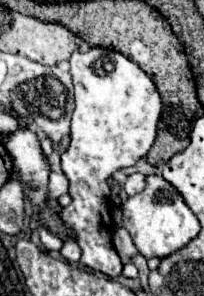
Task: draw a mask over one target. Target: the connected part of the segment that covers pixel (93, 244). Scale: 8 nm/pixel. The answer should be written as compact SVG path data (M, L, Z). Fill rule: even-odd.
M92 47L86 53L72 53L70 57L70 71L72 71L72 83L74 83L74 97L76 97L76 107L72 113L70 121L70 145L62 153L62 171L68 179L68 193L72 197L72 203L62 207L60 219L68 229L74 231L76 243L82 249L80 263L90 267L92 271L102 271L108 277L120 277L122 273L122 261L112 245L112 217L108 209L108 197L110 197L110 187L108 187L108 177L118 171L120 167L130 167L138 159L142 159L148 149L152 147L156 139L156 129L160 121L160 111L162 111L162 99L152 83L152 79L128 57L114 49L102 49L102 47Z

